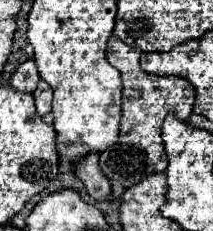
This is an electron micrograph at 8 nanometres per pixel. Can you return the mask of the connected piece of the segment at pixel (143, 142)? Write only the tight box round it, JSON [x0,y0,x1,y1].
[100,37,194,189]

